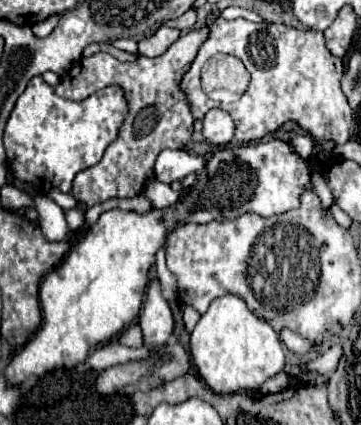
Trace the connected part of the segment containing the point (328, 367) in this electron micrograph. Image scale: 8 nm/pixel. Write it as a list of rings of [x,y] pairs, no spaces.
[[[337,343],[333,347],[329,347],[323,355],[319,355],[315,361],[309,361],[307,363],[307,371],[317,371],[321,375],[331,375],[335,369],[337,369],[337,363],[343,355],[343,347]]]

